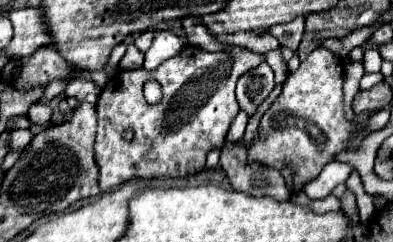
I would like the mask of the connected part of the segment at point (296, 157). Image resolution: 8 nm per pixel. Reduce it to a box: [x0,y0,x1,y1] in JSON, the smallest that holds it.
[248,47,356,191]

